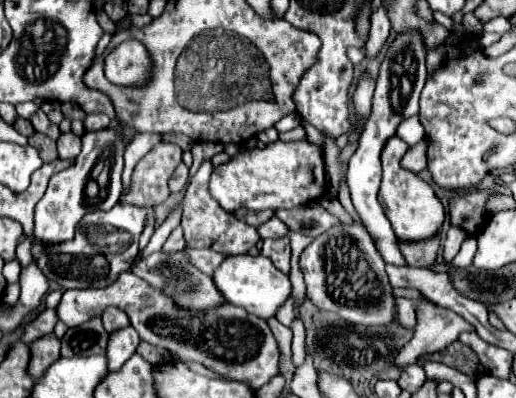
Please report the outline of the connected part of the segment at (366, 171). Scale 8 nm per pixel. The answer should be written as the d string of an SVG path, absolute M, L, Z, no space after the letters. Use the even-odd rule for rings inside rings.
M419 34L397 36L385 54L385 60L381 62L381 72L377 78L375 96L373 96L373 110L371 110L369 120L365 122L365 132L359 138L359 146L357 146L355 154L351 156L349 168L347 168L347 186L351 192L353 206L359 212L359 216L363 218L383 260L387 264L395 264L395 266L407 266L407 262L399 252L395 232L377 200L379 182L381 182L381 158L379 156L381 156L385 142L391 136L395 136L399 122L405 116L413 116L419 112L419 96L425 86L425 80L427 80L427 70L425 70L425 52L423 52L421 36Z

